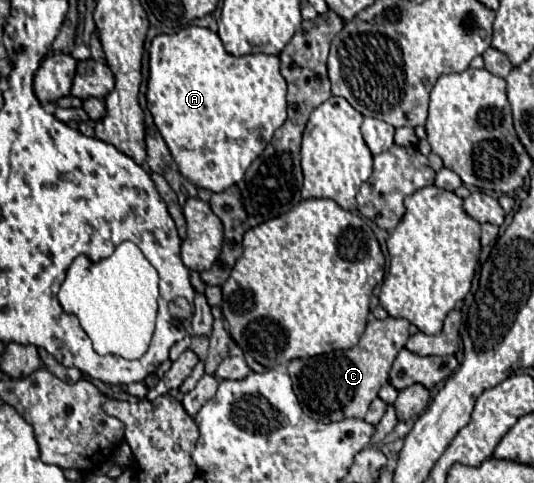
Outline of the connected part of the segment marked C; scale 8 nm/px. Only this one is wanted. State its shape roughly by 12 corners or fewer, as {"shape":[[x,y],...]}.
{"shape":[[371,316],[359,344],[287,364],[303,410],[365,418],[409,338]]}

